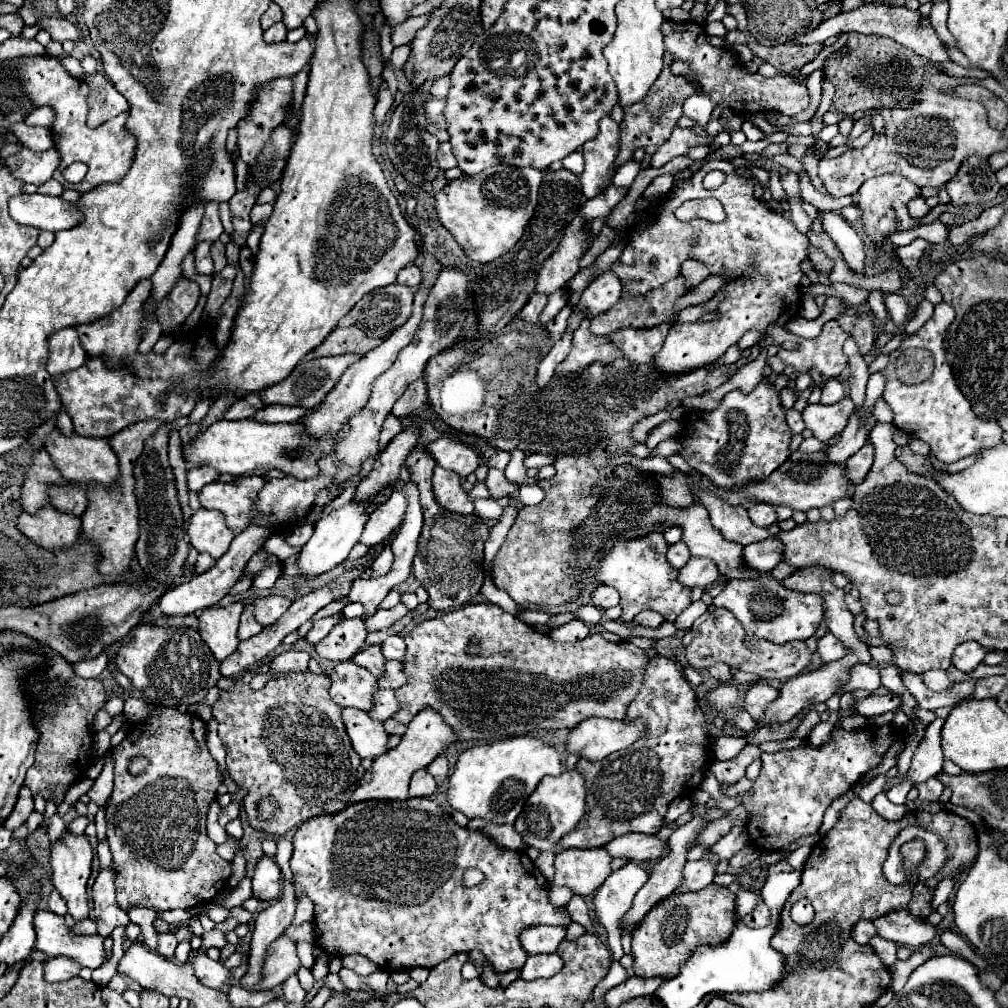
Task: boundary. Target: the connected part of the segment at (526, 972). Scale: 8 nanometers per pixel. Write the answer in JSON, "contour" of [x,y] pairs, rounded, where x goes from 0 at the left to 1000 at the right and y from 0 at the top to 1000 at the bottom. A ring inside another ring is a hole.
{"contour":[[[532,946],[526,948],[516,964],[518,972],[532,972],[532,970],[546,970],[558,962],[558,950],[554,946]]]}

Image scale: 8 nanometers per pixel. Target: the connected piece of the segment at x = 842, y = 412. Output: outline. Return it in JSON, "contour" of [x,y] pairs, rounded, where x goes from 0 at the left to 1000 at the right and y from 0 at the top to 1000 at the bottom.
{"contour":[[[837,395],[835,399],[829,399],[825,403],[817,403],[817,401],[800,403],[796,415],[800,419],[800,425],[806,427],[808,435],[812,435],[815,440],[821,440],[829,431],[837,427],[845,407],[847,407],[847,399],[843,395]]]}

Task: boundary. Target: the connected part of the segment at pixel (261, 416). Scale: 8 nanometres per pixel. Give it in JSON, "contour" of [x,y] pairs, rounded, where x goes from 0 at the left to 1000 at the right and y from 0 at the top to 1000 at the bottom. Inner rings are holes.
{"contour":[[[264,403],[258,405],[250,415],[254,419],[296,419],[300,413],[304,413],[306,407],[304,405],[296,405],[296,403]]]}

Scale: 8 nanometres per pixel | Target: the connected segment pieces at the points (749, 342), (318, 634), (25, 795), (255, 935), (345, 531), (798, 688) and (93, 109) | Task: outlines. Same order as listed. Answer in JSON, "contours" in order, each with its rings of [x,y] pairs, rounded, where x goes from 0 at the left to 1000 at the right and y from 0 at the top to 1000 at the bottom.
{"contours":[[[[746,326],[738,331],[738,333],[732,338],[732,344],[734,348],[738,348],[741,345],[748,343],[758,333],[757,330]]],[[[339,609],[337,611],[327,611],[327,613],[319,613],[319,615],[315,615],[315,617],[312,617],[312,621],[310,621],[310,625],[304,629],[304,635],[308,637],[308,639],[315,639],[319,633],[323,633],[325,629],[327,629],[327,625],[329,625],[329,621],[335,617],[339,613]]],[[[22,780],[22,782],[20,782],[20,788],[18,788],[18,796],[16,796],[14,804],[10,806],[10,810],[6,812],[6,815],[4,815],[2,819],[4,819],[4,821],[10,821],[10,823],[20,821],[20,819],[28,813],[28,810],[30,810],[32,804],[34,804],[32,786],[30,786],[26,780]]],[[[282,873],[280,889],[254,909],[254,921],[250,925],[250,935],[248,935],[246,962],[236,974],[240,980],[250,980],[260,974],[260,956],[264,952],[266,940],[290,917],[292,903],[294,903],[292,881],[288,875]]],[[[381,486],[379,492],[375,492],[373,496],[369,496],[369,500],[351,500],[351,498],[345,498],[341,500],[337,506],[321,512],[319,516],[315,516],[312,520],[312,530],[310,534],[298,544],[296,548],[296,556],[294,556],[294,562],[296,562],[296,567],[298,567],[298,573],[302,577],[306,577],[308,573],[313,573],[325,565],[329,565],[331,562],[335,562],[337,558],[341,558],[345,554],[345,548],[349,546],[349,542],[357,536],[359,532],[359,526],[361,526],[361,520],[367,512],[367,508],[379,500],[383,494],[387,492],[387,486]]],[[[843,643],[839,645],[839,649],[833,655],[827,655],[823,659],[815,659],[812,665],[802,667],[802,669],[794,669],[790,673],[784,673],[782,677],[778,677],[774,690],[768,698],[764,698],[764,702],[760,704],[760,714],[770,714],[770,716],[782,716],[786,714],[792,706],[796,706],[796,702],[810,698],[810,696],[819,696],[823,690],[827,690],[835,681],[841,679],[843,675],[843,665],[853,659],[851,651],[847,651],[847,647],[843,647]]],[[[101,73],[83,75],[83,81],[89,85],[89,93],[87,93],[87,103],[89,103],[87,125],[93,127],[93,125],[113,117],[115,111],[125,111],[125,113],[129,111],[127,101],[115,91],[115,87]]]]}

